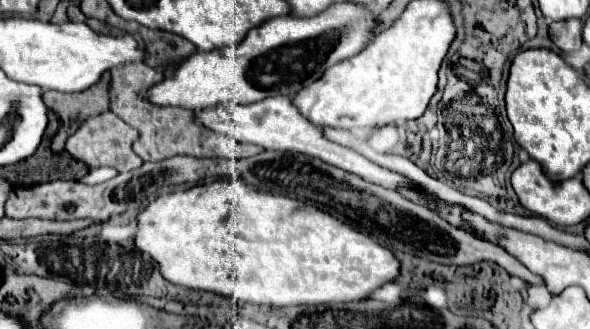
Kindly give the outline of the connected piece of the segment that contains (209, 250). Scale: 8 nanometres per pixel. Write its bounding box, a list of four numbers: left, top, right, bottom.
[133,179,399,307]

